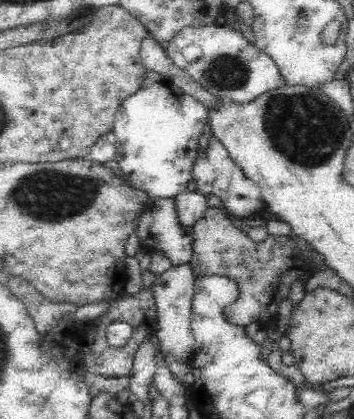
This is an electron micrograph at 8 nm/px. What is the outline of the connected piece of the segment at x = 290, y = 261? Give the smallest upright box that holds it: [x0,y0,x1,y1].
[189,208,327,329]

